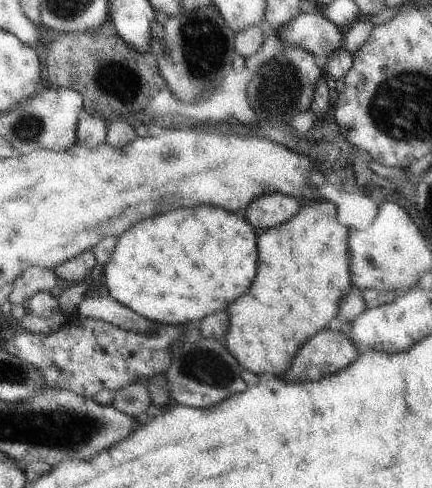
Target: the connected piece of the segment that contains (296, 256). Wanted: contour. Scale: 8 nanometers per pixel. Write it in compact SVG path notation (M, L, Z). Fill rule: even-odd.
M313 198L312 200L306 201L292 219L262 231L260 237L258 237L258 273L256 273L256 279L254 279L250 291L248 291L242 299L238 299L236 303L232 303L230 309L228 309L232 323L229 325L224 344L228 348L228 351L236 358L236 361L238 361L240 369L248 369L248 371L254 371L254 373L260 373L260 375L262 375L262 373L282 375L282 371L286 371L286 367L290 367L290 363L292 363L292 360L296 357L298 350L317 333L329 327L330 321L337 316L341 303L353 286L351 282L349 230L347 227L338 223L336 204L334 202L324 200L323 198Z

